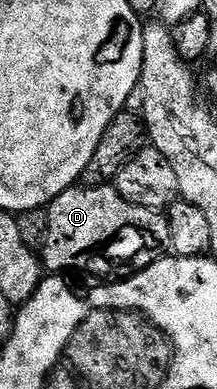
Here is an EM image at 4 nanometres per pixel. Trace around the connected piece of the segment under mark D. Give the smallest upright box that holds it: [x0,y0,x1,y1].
[39,184,171,272]

